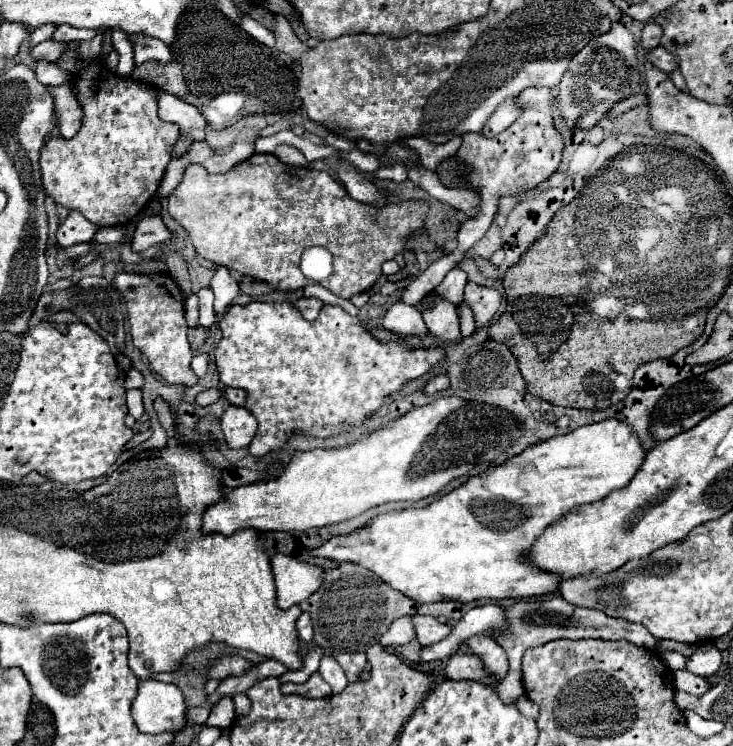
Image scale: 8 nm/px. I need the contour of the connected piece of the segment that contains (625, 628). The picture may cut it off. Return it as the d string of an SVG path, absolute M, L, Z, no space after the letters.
M563 598L519 602L519 604L513 604L511 608L507 608L507 614L509 614L509 622L511 622L513 630L509 630L509 634L501 634L501 638L497 638L497 642L503 646L503 650L507 652L507 658L509 658L509 674L501 682L501 686L497 688L497 694L503 700L503 704L513 704L519 696L523 696L521 658L523 658L527 648L543 646L549 640L559 640L559 638L569 638L569 640L581 640L581 638L627 640L639 648L649 648L649 650L655 650L661 644L659 638L649 634L649 630L645 630L645 626L641 626L637 622L629 622L623 618L611 618L601 610L589 610L589 608L573 606L573 604L565 602Z

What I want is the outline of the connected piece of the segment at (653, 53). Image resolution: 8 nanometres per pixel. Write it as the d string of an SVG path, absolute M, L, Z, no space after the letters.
M663 46L651 48L645 52L645 60L651 62L653 66L657 66L663 72L671 72L673 68L677 68L677 58L673 58L673 54L669 54L667 50L663 50Z

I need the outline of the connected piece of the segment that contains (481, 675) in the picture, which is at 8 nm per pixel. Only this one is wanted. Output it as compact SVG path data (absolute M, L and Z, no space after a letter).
M453 654L453 658L445 664L445 676L449 680L477 680L491 686L491 676L483 668L483 662L471 654Z

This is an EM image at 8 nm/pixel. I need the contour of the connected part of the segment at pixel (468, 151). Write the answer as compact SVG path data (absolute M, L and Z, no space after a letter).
M547 86L525 88L517 96L517 106L521 106L521 116L505 132L487 138L483 134L463 134L463 142L455 154L457 166L465 172L465 182L479 190L483 198L519 196L537 188L545 182L559 166L565 138L555 128L553 106L555 96Z

